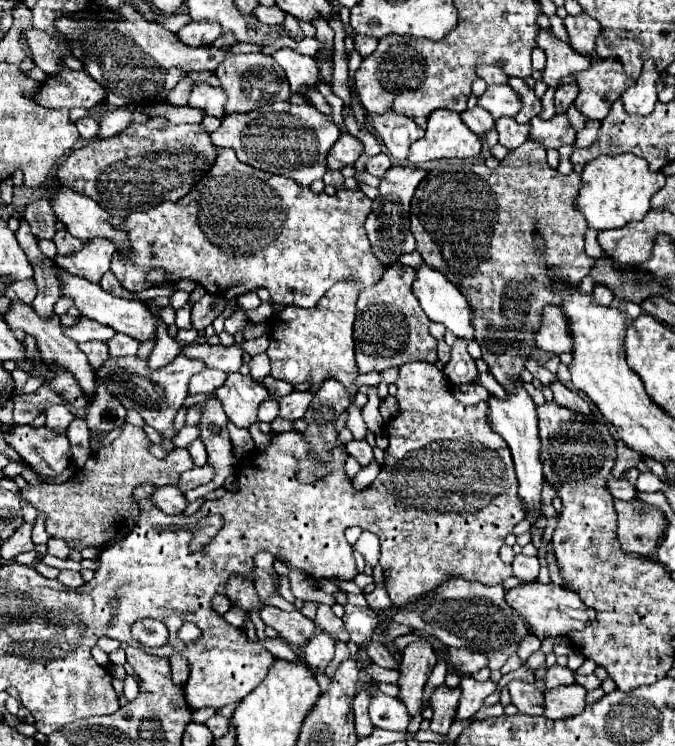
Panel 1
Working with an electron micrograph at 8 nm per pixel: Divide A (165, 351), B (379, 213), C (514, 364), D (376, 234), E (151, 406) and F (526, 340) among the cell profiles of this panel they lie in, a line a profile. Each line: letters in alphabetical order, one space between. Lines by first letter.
A
B D
C F
E

